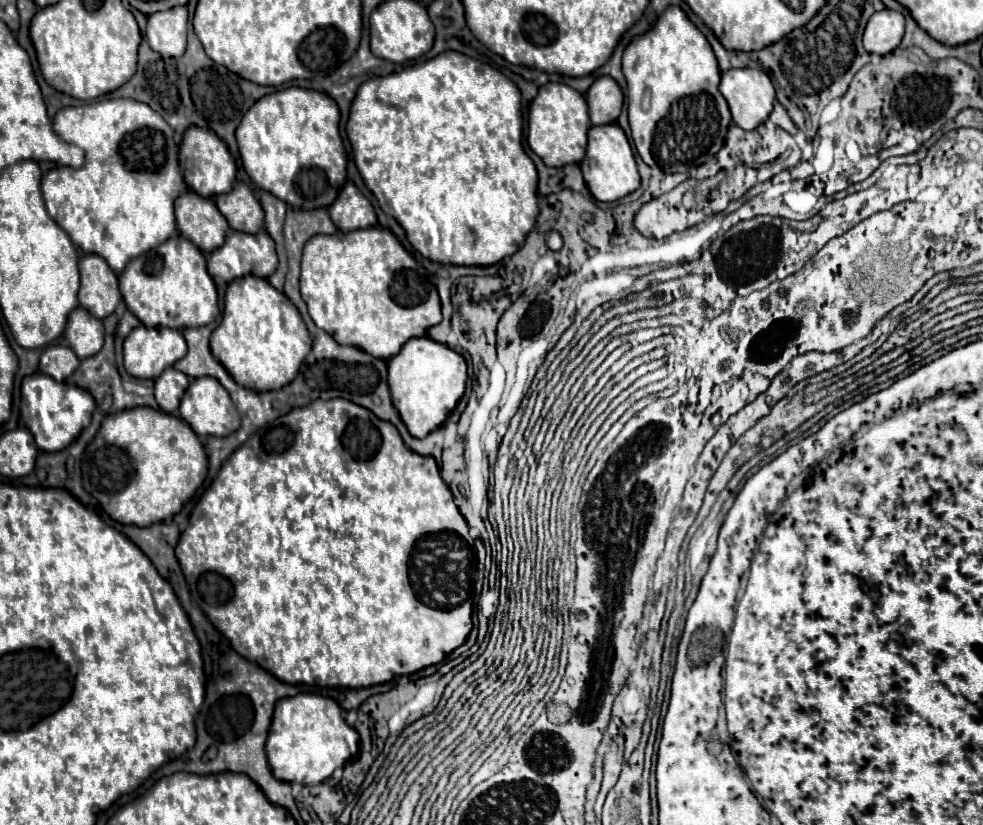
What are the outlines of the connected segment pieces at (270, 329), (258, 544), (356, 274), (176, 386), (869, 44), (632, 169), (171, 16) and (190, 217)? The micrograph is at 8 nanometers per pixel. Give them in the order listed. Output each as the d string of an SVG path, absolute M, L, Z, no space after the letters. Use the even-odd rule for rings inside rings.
M241 276L227 286L221 324L211 334L211 352L227 368L239 386L269 392L287 386L311 352L311 336L289 298L267 280Z
M343 398L315 400L309 406L295 408L275 422L259 428L241 448L237 448L221 466L217 478L201 496L191 512L189 526L175 548L177 560L189 584L193 600L209 616L213 626L247 660L257 662L287 684L306 684L320 688L367 688L389 682L393 676L413 674L421 668L441 662L459 648L471 628L471 612L477 596L477 552L465 518L453 502L453 494L441 480L433 456L417 456L409 450L391 422L379 420L373 412Z
M383 228L313 236L303 248L301 296L313 322L335 342L361 348L381 360L393 358L409 338L425 336L431 326L441 322L441 300L437 288L429 284L429 274L401 246L395 234Z
M167 368L155 380L155 400L157 400L159 408L167 414L175 414L187 386L189 386L189 378L183 372L179 372L175 368Z
M881 10L871 16L863 34L863 46L871 54L889 54L905 34L905 16L895 10Z
M617 124L589 128L587 154L579 166L581 166L589 192L599 202L615 202L639 188L639 172L637 172L633 150L629 146L625 132Z
M185 6L151 14L147 24L149 46L161 56L181 58L187 48L187 24L189 16Z
M195 192L179 196L175 200L175 218L181 236L193 240L205 254L211 254L225 242L229 224L209 198Z

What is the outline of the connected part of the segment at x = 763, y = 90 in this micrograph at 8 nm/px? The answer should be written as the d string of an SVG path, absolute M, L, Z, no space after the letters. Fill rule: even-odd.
M737 68L737 70L725 72L721 76L719 90L731 108L733 122L743 130L755 130L759 124L763 124L775 104L775 88L771 80L763 70L757 70L757 68Z

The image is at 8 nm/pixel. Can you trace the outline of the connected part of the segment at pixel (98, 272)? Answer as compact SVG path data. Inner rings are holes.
M87 254L79 260L81 288L79 306L89 308L93 316L103 320L109 316L121 300L117 274L107 266L107 262L97 254Z

